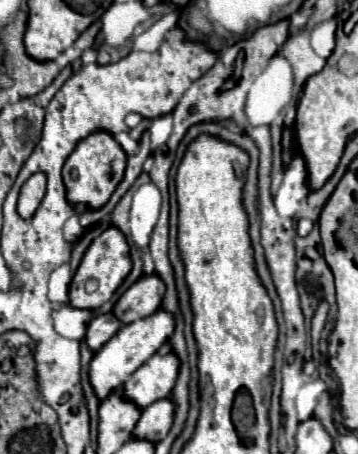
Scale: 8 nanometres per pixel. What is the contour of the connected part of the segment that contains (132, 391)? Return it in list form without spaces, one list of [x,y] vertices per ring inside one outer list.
[[[156,353],[150,357],[150,361],[146,361],[146,365],[142,365],[142,369],[138,369],[138,373],[134,373],[134,377],[130,377],[130,381],[126,381],[126,385],[122,385],[120,395],[136,407],[146,409],[154,401],[166,399],[172,393],[178,377],[178,367],[180,361],[174,357],[174,353]]]

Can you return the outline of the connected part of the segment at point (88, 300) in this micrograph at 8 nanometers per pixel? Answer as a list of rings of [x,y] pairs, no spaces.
[[[114,227],[106,229],[100,237],[92,241],[92,245],[82,257],[82,263],[70,283],[70,291],[68,291],[70,305],[76,309],[98,309],[100,305],[110,301],[118,285],[130,273],[130,269],[132,269],[132,261],[130,261],[130,247],[126,245],[126,237]]]

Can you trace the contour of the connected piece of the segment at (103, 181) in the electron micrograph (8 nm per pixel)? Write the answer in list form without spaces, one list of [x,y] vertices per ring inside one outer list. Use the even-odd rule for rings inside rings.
[[[94,133],[86,137],[84,141],[78,143],[78,147],[72,151],[72,155],[66,159],[64,169],[62,169],[62,179],[66,185],[66,199],[72,205],[84,205],[86,209],[100,209],[102,205],[108,203],[110,195],[114,189],[120,185],[126,169],[126,153],[122,147],[114,141],[112,135],[108,133]],[[76,169],[76,179],[70,177],[70,171]]]

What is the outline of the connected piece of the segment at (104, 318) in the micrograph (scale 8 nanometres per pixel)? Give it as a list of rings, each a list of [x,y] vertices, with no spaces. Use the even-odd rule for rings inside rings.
[[[102,313],[98,317],[94,317],[88,323],[88,331],[86,331],[86,345],[90,347],[90,351],[98,351],[122,325],[118,325],[118,321],[114,321],[112,313]]]

